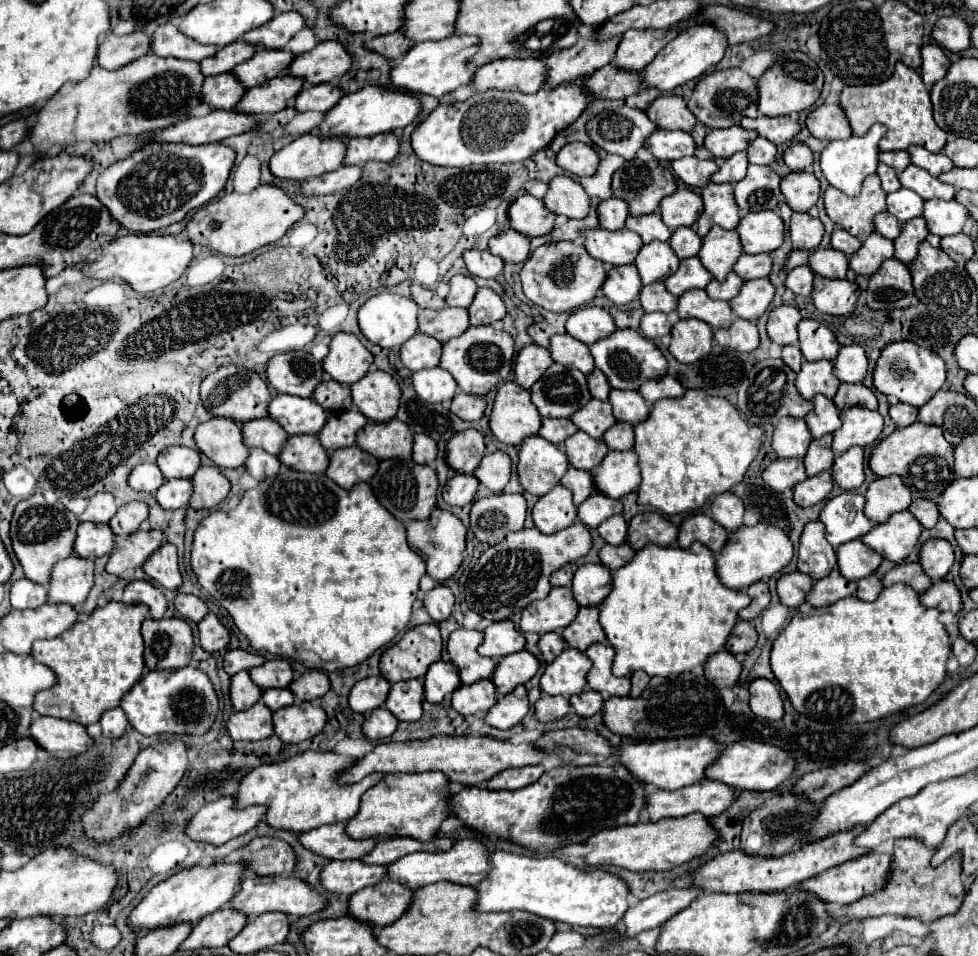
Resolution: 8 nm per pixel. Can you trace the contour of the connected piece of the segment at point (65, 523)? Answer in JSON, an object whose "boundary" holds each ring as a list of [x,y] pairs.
{"boundary":[[[34,494],[28,500],[18,502],[14,516],[12,516],[10,536],[12,536],[12,548],[28,580],[48,586],[54,564],[74,554],[74,540],[76,540],[78,524],[80,520],[70,510],[66,510],[60,502],[46,504],[42,494]]]}

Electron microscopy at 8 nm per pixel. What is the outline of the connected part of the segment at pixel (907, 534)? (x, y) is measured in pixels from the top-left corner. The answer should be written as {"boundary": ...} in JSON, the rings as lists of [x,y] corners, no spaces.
{"boundary":[[[904,510],[890,516],[890,520],[886,520],[884,524],[876,524],[876,528],[868,532],[862,542],[868,544],[872,550],[880,552],[886,560],[900,562],[910,556],[910,552],[918,544],[920,534],[920,522],[912,516],[912,512]]]}

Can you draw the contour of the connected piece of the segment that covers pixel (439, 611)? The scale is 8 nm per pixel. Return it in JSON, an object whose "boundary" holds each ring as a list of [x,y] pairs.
{"boundary":[[[438,584],[434,590],[424,594],[424,608],[428,610],[434,622],[450,618],[452,606],[454,606],[454,594],[446,584]]]}

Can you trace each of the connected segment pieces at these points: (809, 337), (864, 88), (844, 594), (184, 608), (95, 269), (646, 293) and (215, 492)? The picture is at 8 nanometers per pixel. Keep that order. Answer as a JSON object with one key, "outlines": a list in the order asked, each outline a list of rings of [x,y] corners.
{"outlines":[[[[802,320],[798,324],[800,350],[806,360],[834,360],[838,356],[840,344],[830,328],[816,320]]],[[[904,62],[896,64],[894,74],[880,84],[862,84],[846,86],[840,96],[840,106],[844,108],[850,126],[856,136],[864,136],[868,128],[876,122],[888,128],[888,136],[880,142],[880,150],[908,150],[908,146],[924,146],[930,152],[940,152],[946,144],[946,132],[938,128],[932,118],[930,90],[924,86],[918,70],[906,66]]],[[[832,570],[826,578],[820,578],[814,582],[812,592],[808,594],[808,604],[818,608],[818,606],[834,604],[854,594],[856,594],[856,582],[846,580],[838,570]]],[[[178,594],[174,604],[176,604],[176,610],[186,620],[192,620],[192,622],[200,622],[210,612],[208,606],[198,596],[190,596],[190,594]]],[[[156,232],[128,234],[112,240],[94,262],[86,262],[82,266],[82,272],[88,278],[98,278],[98,280],[120,278],[140,294],[152,294],[156,290],[166,288],[184,274],[188,262],[192,260],[192,250],[194,246],[188,244],[188,240],[182,236],[166,236]]],[[[656,282],[656,284],[648,284],[642,288],[640,292],[640,302],[644,312],[674,312],[678,306],[678,298],[674,294],[670,294],[664,286],[664,282]]],[[[200,466],[192,478],[192,484],[194,484],[194,494],[192,494],[190,506],[196,510],[214,508],[230,492],[230,482],[220,472],[218,466]]]]}

